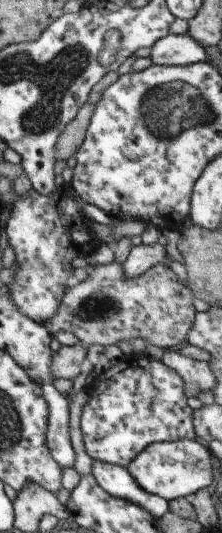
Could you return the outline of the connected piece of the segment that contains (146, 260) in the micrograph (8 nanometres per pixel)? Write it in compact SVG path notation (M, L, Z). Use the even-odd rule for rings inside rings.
M156 242L152 244L140 244L133 247L128 260L124 263L124 272L128 272L128 278L136 278L142 276L144 272L148 272L153 266L165 264L172 268L176 276L180 276L180 280L186 283L186 270L183 264L170 259L166 256L165 246Z

